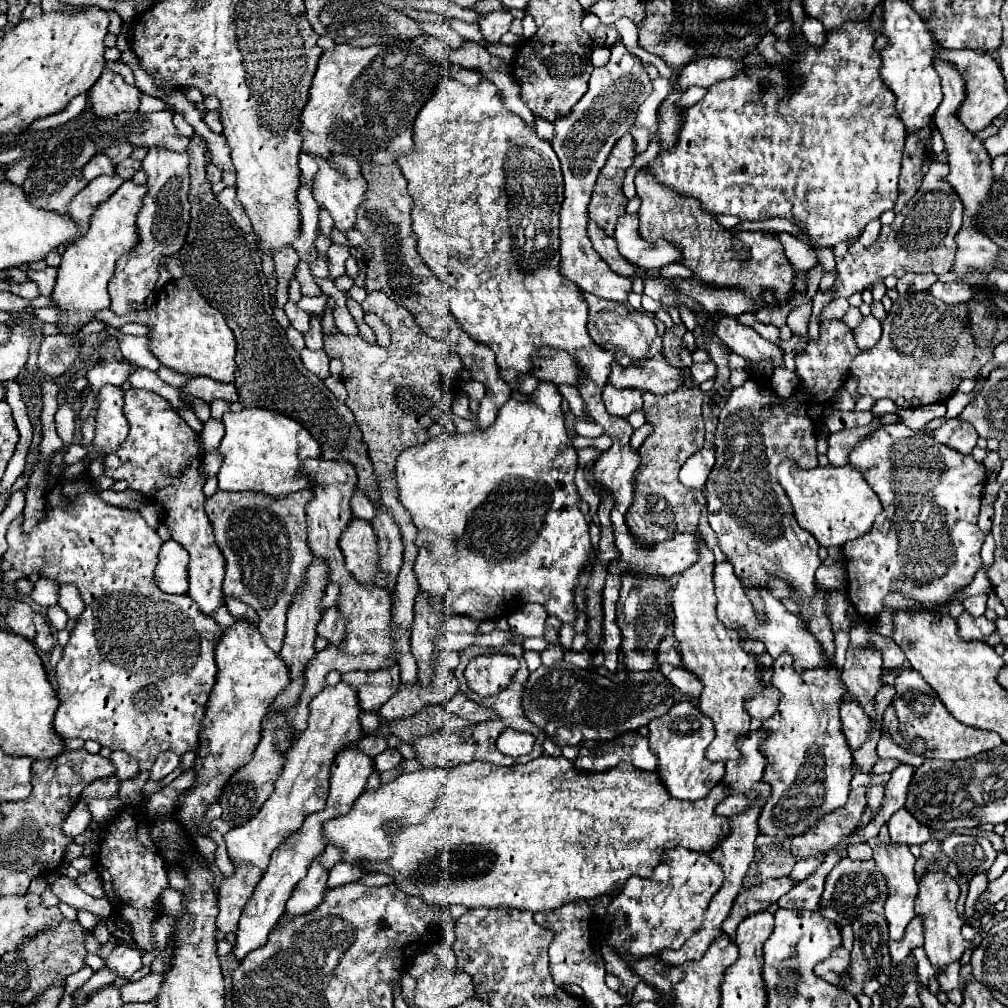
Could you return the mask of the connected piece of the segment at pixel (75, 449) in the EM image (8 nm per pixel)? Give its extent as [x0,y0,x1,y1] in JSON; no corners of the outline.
[64,444,88,466]

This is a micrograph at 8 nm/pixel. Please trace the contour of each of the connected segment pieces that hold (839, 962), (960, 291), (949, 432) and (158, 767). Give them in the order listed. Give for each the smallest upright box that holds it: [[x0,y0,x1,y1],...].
[[814,946,850,982],[930,282,972,304],[934,418,978,454],[150,751,180,780]]

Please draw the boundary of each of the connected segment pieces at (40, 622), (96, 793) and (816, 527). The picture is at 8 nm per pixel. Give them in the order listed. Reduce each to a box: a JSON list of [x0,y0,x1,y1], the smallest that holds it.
[[34,612,56,652],[80,776,120,801],[778,460,882,548]]

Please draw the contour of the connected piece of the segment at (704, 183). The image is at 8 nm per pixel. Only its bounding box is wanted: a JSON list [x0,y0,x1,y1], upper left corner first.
[650,22,904,246]

